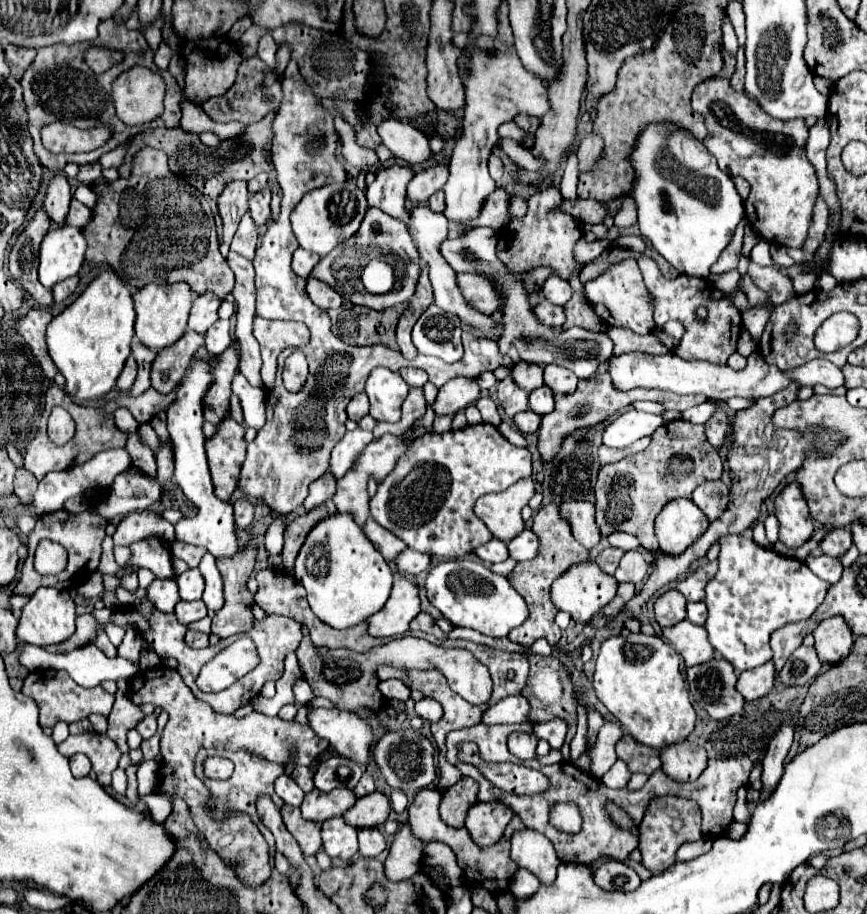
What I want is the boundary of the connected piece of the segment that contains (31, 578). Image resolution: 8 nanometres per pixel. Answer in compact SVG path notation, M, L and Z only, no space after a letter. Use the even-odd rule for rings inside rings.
M54 511L54 513L46 513L42 517L38 517L38 523L34 527L34 531L28 535L28 557L22 565L22 571L20 571L20 579L14 583L14 595L32 595L38 587L56 587L56 589L74 589L76 585L80 585L84 579L88 579L96 569L98 569L98 563L100 563L100 553L102 553L102 539L104 539L104 527L106 527L106 519L98 517L98 515L92 515L90 511L84 511L84 513L68 513L68 511ZM40 539L52 539L56 543L60 543L68 553L70 553L70 561L68 561L68 567L66 571L58 573L58 575L40 575L34 571L32 567L32 559L34 559L34 551L36 551L36 545L40 543Z

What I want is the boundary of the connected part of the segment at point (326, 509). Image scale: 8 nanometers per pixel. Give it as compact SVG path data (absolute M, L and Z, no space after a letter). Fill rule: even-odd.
M328 499L326 503L322 503L320 507L306 511L304 515L298 515L296 519L292 519L286 525L284 531L284 549L282 549L282 563L286 571L292 571L294 567L294 559L298 555L298 549L302 547L302 541L306 539L306 533L310 531L310 525L314 525L316 521L320 521L322 517L336 513L336 505L332 499Z

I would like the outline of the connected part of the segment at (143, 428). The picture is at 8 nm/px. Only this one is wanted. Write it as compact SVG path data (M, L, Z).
M142 423L138 431L140 431L142 441L146 441L146 445L150 445L150 447L152 447L152 451L156 451L156 449L158 449L158 437L156 437L156 433L152 431L150 423Z

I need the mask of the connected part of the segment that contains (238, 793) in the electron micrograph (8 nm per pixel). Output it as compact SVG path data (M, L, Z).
M202 747L200 751L198 751L198 755L196 757L206 757L206 755L224 755L226 759L230 759L232 763L234 763L234 773L232 773L232 777L228 779L228 781L210 781L210 779L206 779L206 775L204 775L204 771L202 771L202 767L198 769L198 771L194 771L204 783L208 783L208 787L210 787L210 791L212 791L212 795L214 795L214 801L218 801L218 799L222 799L224 803L228 803L230 801L230 805L228 807L232 807L232 809L236 809L236 811L244 811L244 813L248 813L250 817L252 817L252 821L258 825L258 829L260 829L260 833L264 835L264 839L266 839L266 843L268 843L268 847L270 847L270 857L274 857L274 837L272 837L272 833L264 827L264 823L260 821L260 817L258 817L258 813L256 813L256 797L258 795L262 795L262 793L266 793L266 795L272 795L274 793L274 781L284 773L284 765L282 763L274 763L274 761L268 761L268 759L264 759L264 757L260 757L260 755L256 755L256 753L250 753L250 751L246 751L246 749L238 749L238 751L224 751L224 749L208 749L208 747Z

